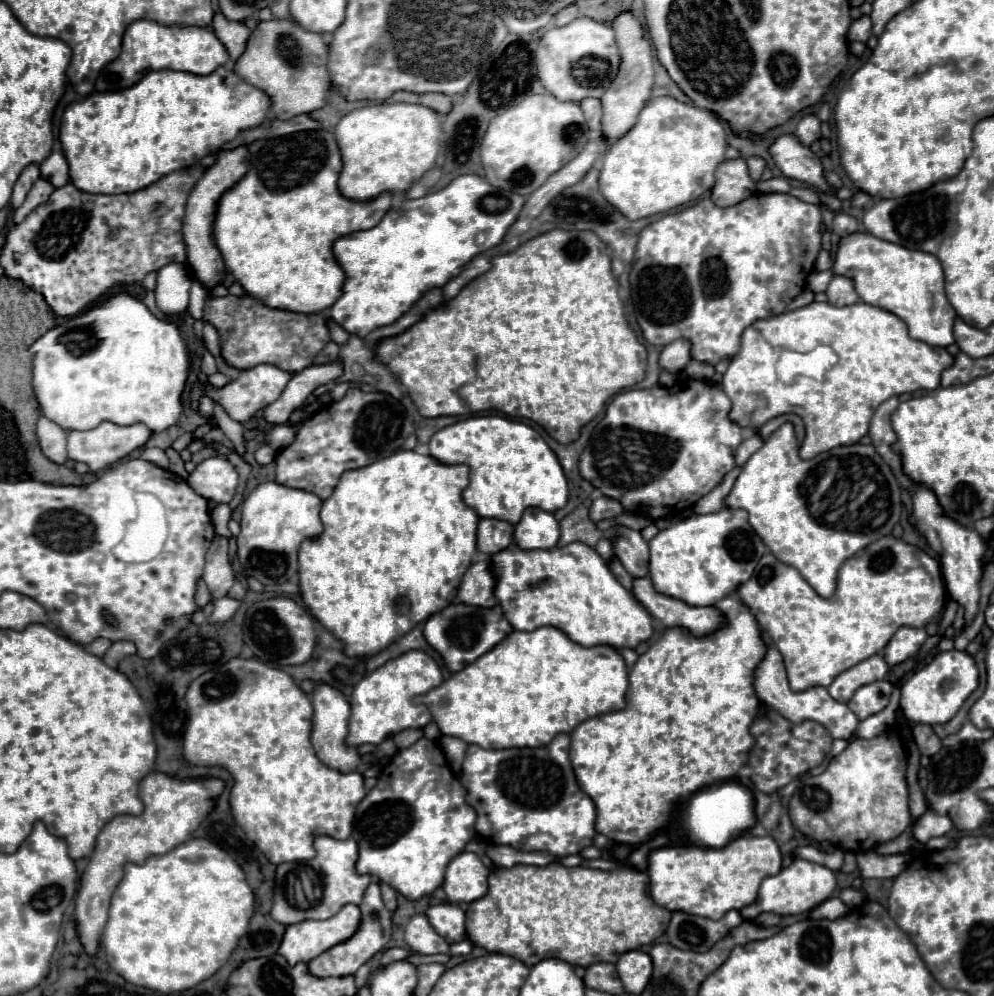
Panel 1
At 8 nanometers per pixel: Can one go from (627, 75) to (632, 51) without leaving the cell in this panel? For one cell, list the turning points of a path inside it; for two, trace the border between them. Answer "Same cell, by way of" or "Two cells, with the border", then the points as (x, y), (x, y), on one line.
Same cell, by way of (630, 63)

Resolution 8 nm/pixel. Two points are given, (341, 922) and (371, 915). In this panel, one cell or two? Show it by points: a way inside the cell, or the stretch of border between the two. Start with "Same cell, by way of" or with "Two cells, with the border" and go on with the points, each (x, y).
Two cells, with the border (308, 964), (318, 955), (322, 955), (322, 953), (340, 943), (345, 943), (350, 937), (355, 935), (362, 918), (359, 905)

